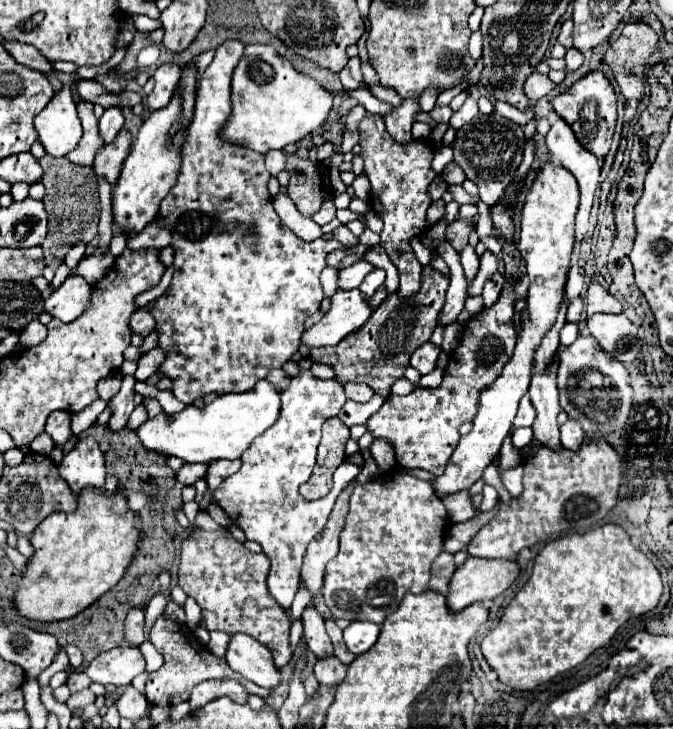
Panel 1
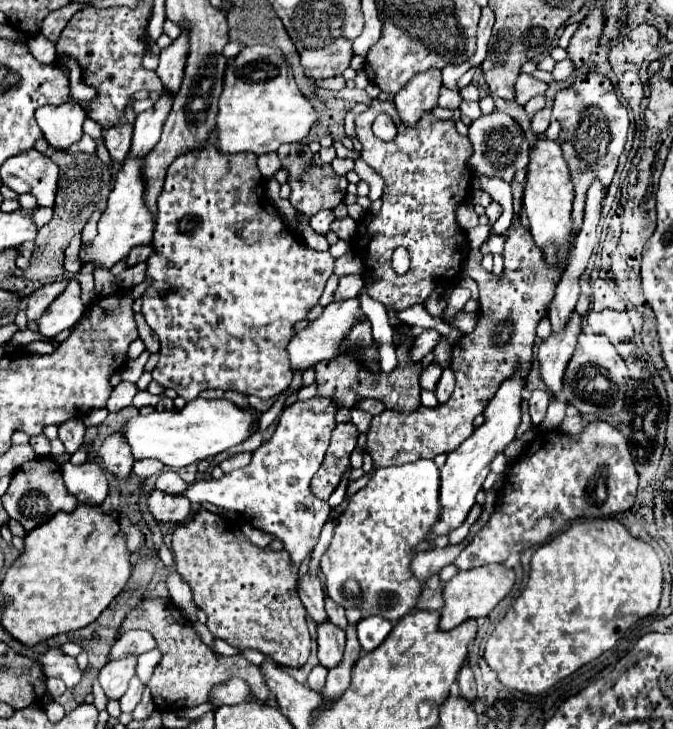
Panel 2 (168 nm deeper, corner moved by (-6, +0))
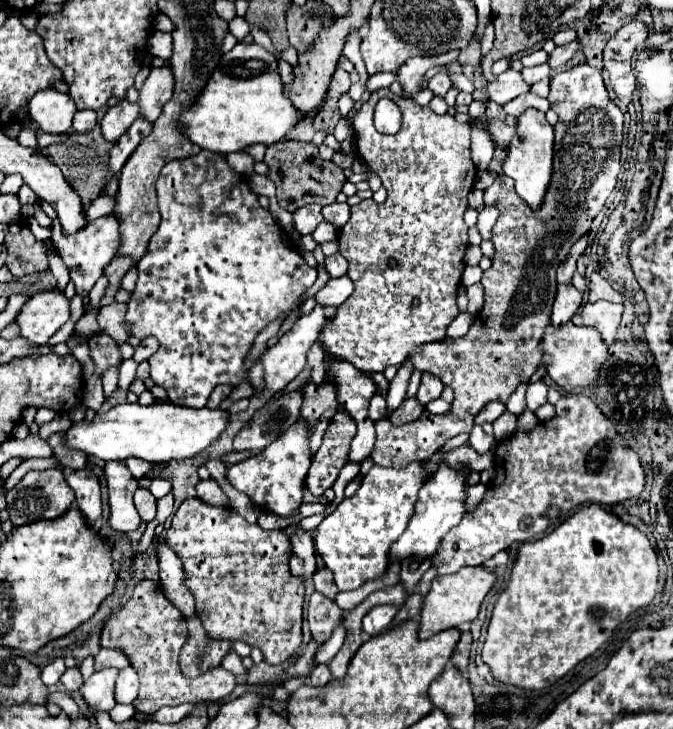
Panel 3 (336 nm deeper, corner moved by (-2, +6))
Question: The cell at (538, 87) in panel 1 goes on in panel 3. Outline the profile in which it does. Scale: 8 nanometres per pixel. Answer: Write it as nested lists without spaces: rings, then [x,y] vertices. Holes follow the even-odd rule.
[[[514,69],[504,71],[502,75],[496,77],[496,81],[488,83],[490,99],[498,105],[506,105],[508,101],[516,99],[518,95],[528,93],[528,89],[530,89],[530,85],[526,81],[522,81],[520,71],[514,71]]]

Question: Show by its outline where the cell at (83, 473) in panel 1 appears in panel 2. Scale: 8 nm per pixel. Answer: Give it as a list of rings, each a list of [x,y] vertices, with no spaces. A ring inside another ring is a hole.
[[[86,461],[84,465],[62,465],[62,475],[68,491],[80,501],[88,505],[102,505],[108,495],[108,481],[98,463]]]

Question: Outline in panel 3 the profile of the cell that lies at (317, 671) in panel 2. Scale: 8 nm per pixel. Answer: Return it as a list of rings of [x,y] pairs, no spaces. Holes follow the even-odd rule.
[[[316,665],[316,669],[312,669],[312,677],[310,683],[312,685],[326,685],[332,679],[328,665]]]

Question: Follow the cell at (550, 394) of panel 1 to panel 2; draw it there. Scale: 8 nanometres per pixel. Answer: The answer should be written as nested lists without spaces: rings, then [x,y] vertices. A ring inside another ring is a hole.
[[[574,311],[570,315],[568,323],[560,331],[556,331],[556,333],[552,331],[550,337],[546,341],[542,341],[538,347],[540,373],[552,395],[556,395],[562,389],[564,367],[568,365],[568,359],[572,357],[572,351],[576,347],[580,323],[582,323],[582,317]]]

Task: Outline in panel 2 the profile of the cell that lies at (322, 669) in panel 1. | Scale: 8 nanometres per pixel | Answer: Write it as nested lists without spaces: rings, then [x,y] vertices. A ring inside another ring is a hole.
[[[330,621],[318,625],[318,659],[326,669],[332,669],[336,663],[340,663],[346,643],[344,637],[344,629],[336,627]]]

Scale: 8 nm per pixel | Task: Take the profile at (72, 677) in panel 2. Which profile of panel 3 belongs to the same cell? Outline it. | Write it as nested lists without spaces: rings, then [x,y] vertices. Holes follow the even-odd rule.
[[[72,667],[72,669],[66,669],[64,671],[64,675],[60,677],[60,683],[70,691],[70,693],[74,693],[74,691],[78,691],[80,687],[82,687],[82,675],[80,675],[80,669],[78,667]]]

